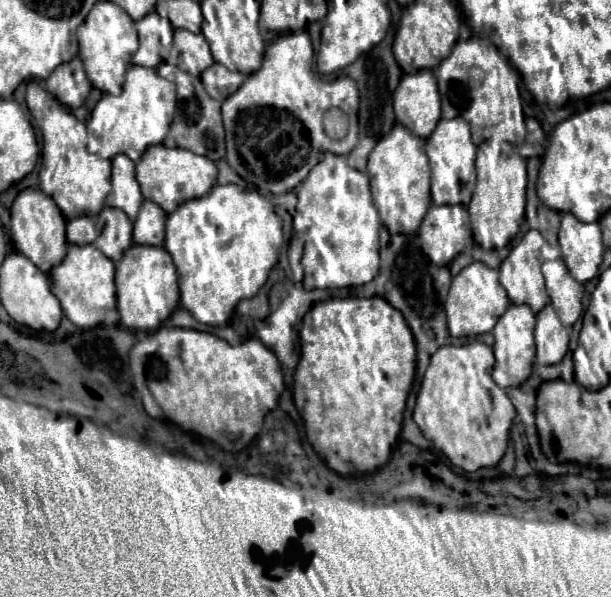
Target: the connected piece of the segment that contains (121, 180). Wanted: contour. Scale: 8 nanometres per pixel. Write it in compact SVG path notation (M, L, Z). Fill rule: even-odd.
M124 154L114 156L112 158L112 192L106 200L106 206L120 208L128 214L130 220L134 220L142 200L144 198L140 194L140 186L134 174L134 162Z

